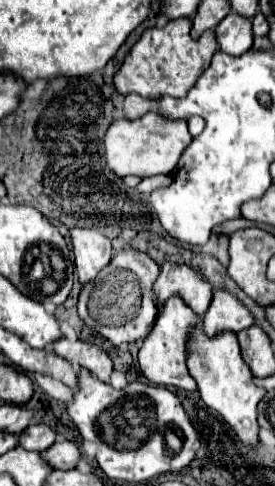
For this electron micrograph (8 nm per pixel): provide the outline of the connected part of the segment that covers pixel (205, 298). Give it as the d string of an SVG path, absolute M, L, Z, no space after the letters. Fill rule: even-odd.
M162 264L160 276L154 282L154 292L158 294L160 308L170 296L178 294L198 316L204 316L212 300L210 284L202 280L198 268L186 268L186 264Z

